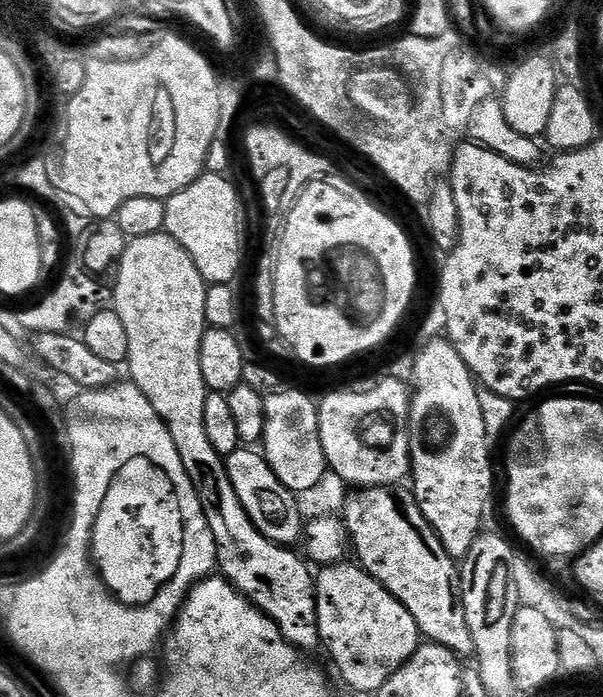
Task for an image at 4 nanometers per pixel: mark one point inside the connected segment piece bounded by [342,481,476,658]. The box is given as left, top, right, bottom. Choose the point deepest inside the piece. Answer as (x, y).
(396, 544)

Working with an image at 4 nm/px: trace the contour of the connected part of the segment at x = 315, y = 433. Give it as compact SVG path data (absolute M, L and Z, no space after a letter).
M277 387L264 397L266 430L262 451L280 481L291 492L299 493L318 484L329 466L320 437L320 405L317 397L300 388L284 387Z

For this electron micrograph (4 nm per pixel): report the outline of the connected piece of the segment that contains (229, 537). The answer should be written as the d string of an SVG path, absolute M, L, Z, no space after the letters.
M165 231L129 239L119 253L119 259L120 265L116 268L114 310L118 318L122 318L122 327L126 329L126 339L130 342L126 369L128 368L129 374L132 375L129 376L131 383L135 384L138 390L142 390L142 394L146 394L146 398L170 430L174 446L178 446L178 458L182 458L182 466L186 466L186 474L190 474L192 485L204 503L204 512L208 516L210 528L214 530L216 554L219 567L224 567L223 575L245 595L254 597L259 607L277 624L287 626L304 624L307 620L315 621L316 577L313 565L303 555L300 557L295 552L295 547L271 540L252 521L246 506L240 501L234 482L230 482L230 474L224 465L225 457L221 449L216 448L214 442L210 442L210 434L206 434L206 398L210 390L206 386L206 378L202 378L200 351L204 329L208 324L206 294L209 285L202 278L198 266L194 266L194 258L190 258L183 246Z

